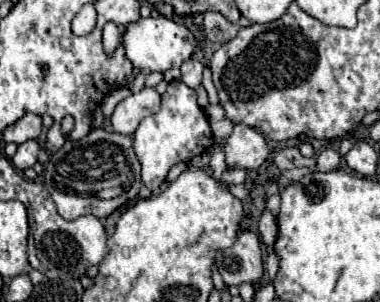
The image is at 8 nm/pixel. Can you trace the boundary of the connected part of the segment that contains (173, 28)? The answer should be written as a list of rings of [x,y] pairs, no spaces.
[[[163,16],[157,18],[139,18],[137,22],[131,22],[125,26],[121,34],[123,46],[125,46],[125,56],[135,68],[149,68],[157,72],[165,72],[171,66],[181,66],[193,50],[195,50],[195,36],[187,30],[183,22],[175,22]]]

